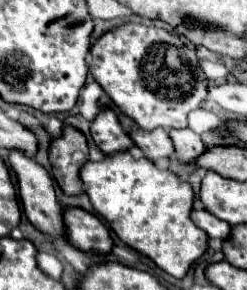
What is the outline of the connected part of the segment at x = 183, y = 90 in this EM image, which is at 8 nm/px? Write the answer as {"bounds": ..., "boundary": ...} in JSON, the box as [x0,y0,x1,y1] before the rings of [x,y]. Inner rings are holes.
{"bounds":[91,24,207,128],"boundary":[[[123,24],[115,30],[105,32],[93,46],[91,46],[91,74],[99,82],[99,86],[109,94],[113,104],[133,118],[141,128],[185,128],[187,114],[199,108],[207,94],[207,78],[197,64],[197,56],[189,50],[177,34],[165,32],[161,28],[147,28],[141,24]]]}

